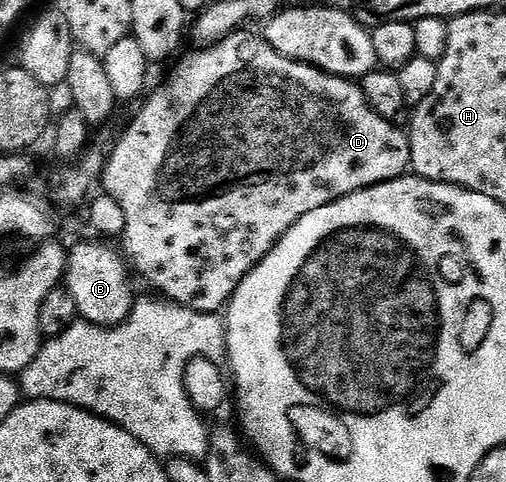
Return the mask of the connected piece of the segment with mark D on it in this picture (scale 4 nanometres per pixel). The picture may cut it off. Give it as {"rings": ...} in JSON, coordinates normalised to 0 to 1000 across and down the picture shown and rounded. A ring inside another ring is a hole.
{"rings":[[[488,62],[455,66],[429,87],[409,89],[393,108],[375,108],[344,141],[344,160],[320,174],[289,207],[289,218],[265,241],[265,251],[249,266],[249,276],[233,290],[233,301],[208,326],[198,367],[208,405],[221,407],[243,432],[245,452],[253,452],[257,485],[277,485],[277,498],[316,498],[336,481],[348,502],[348,552],[364,556],[364,606],[356,610],[350,637],[377,649],[431,651],[453,631],[470,587],[498,558],[512,554],[526,533],[543,521],[553,492],[601,444],[617,444],[632,427],[652,423],[674,407],[757,382],[763,373],[787,373],[812,355],[810,284],[794,274],[777,249],[761,249],[737,226],[713,180],[698,164],[634,149],[619,133],[595,133],[561,120],[530,95],[516,73],[500,75]]]}

